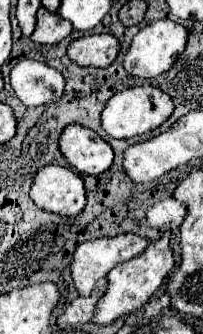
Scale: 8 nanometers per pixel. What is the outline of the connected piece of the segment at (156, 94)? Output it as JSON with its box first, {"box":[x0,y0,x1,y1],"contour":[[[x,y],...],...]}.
{"box":[102,84,174,138],"contour":[[[150,84],[146,86],[134,86],[128,90],[122,90],[118,94],[114,94],[104,112],[102,112],[102,128],[112,136],[112,138],[132,138],[132,136],[142,136],[146,132],[152,132],[154,128],[158,128],[162,122],[166,122],[172,114],[174,106],[172,100],[166,92],[162,92],[160,88],[154,88]]]}

